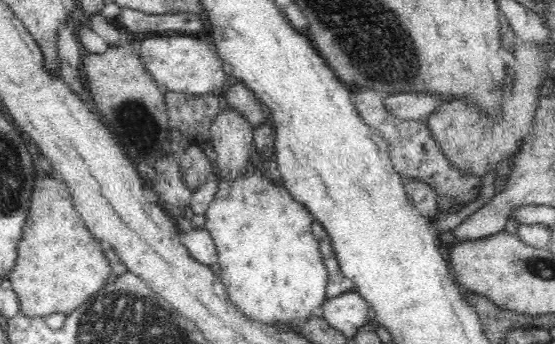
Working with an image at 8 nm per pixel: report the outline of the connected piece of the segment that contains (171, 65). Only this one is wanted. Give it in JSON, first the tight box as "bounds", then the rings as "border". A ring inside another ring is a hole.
{"bounds":[137,33,225,94],"border":[[[173,33],[149,37],[140,42],[137,50],[150,77],[165,90],[181,94],[219,93],[225,83],[225,63],[198,37]]]}

